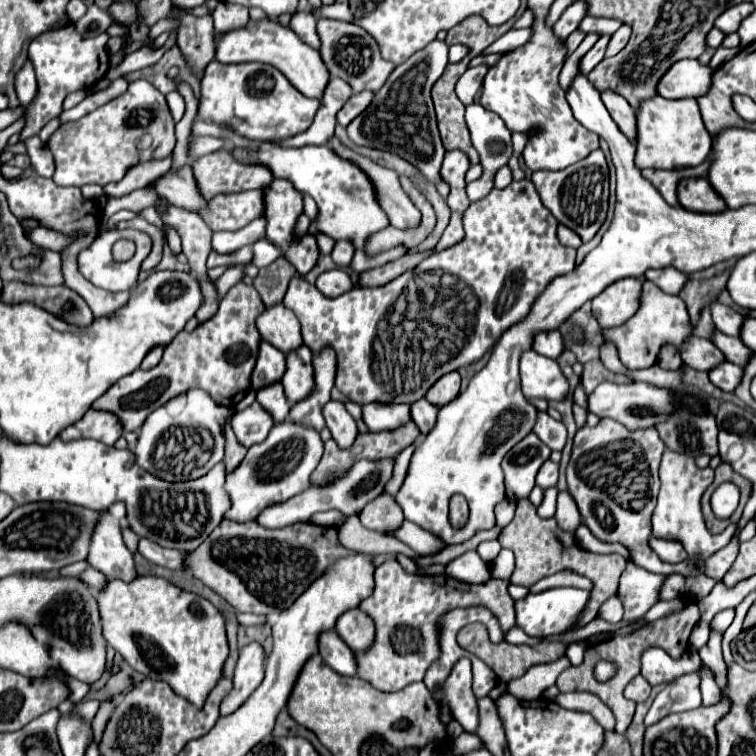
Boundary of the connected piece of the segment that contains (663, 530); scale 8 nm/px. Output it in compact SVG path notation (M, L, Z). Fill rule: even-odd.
M665 450L659 466L659 478L661 478L661 490L657 508L653 512L653 536L663 540L679 540L687 554L691 554L691 560L705 560L723 546L729 544L735 524L727 526L721 534L711 534L705 528L705 520L701 516L701 494L705 488L713 482L713 470L711 468L697 468L695 460L691 456L683 456L673 450Z

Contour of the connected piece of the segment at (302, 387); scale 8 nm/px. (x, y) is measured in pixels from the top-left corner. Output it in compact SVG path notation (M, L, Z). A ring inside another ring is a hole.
M303 344L295 348L295 352L287 354L287 372L281 380L289 404L295 404L307 398L315 386L313 366L311 366L311 350Z

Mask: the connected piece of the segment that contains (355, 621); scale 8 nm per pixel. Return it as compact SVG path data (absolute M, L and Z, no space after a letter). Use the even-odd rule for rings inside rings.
M359 608L343 612L335 622L335 632L351 650L367 650L375 636L373 620Z

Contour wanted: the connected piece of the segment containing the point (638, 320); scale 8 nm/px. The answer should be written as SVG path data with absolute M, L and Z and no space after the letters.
M645 282L643 294L641 294L641 306L637 314L617 328L603 330L603 334L605 334L605 340L611 340L617 344L623 366L627 370L639 370L639 368L649 368L655 364L657 352L663 344L671 342L679 346L691 334L691 324L689 324L689 314L685 310L685 304L679 296L665 294L655 284Z

